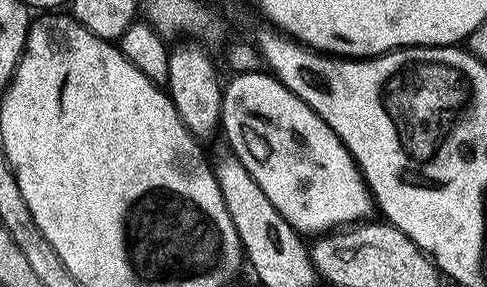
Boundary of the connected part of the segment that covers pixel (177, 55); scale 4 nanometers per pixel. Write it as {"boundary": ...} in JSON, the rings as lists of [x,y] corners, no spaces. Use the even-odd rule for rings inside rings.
{"boundary":[[[181,39],[170,48],[167,92],[189,132],[198,139],[204,139],[218,132],[221,124],[223,77],[221,81],[212,55],[197,41],[200,40]]]}

